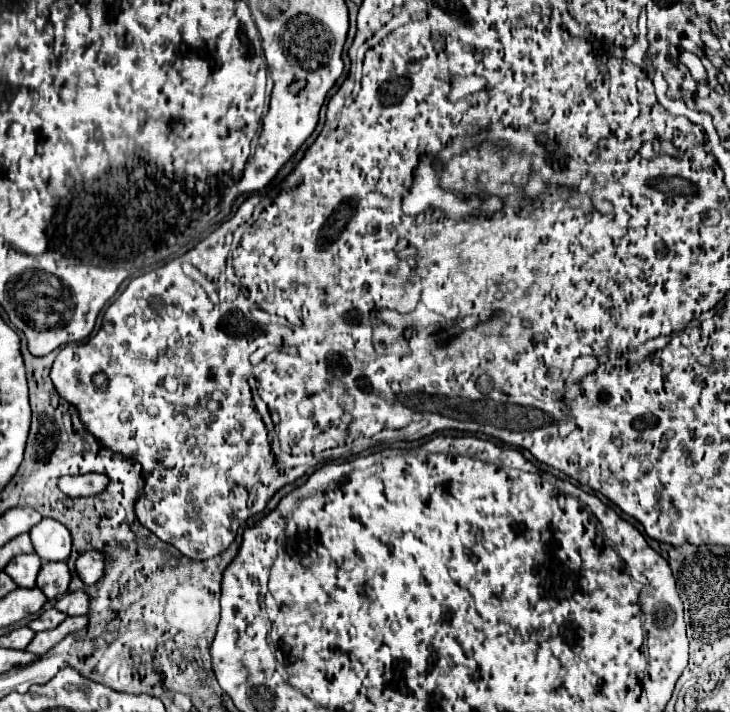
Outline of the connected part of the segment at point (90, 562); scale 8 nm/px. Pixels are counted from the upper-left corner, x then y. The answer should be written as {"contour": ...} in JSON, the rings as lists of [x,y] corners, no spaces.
{"contour":[[[88,551],[76,559],[76,573],[84,585],[94,585],[104,575],[104,555]]]}

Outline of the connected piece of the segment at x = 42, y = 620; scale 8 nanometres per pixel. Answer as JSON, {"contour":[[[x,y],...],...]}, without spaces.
{"contour":[[[48,609],[48,611],[42,611],[36,619],[28,621],[28,627],[30,627],[32,631],[46,631],[46,629],[58,627],[58,623],[62,623],[64,619],[66,619],[66,615],[62,615],[60,611]]]}

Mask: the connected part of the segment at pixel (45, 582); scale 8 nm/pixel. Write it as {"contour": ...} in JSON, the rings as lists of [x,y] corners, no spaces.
{"contour":[[[42,563],[36,585],[48,599],[58,599],[66,593],[70,583],[70,571],[66,563]]]}

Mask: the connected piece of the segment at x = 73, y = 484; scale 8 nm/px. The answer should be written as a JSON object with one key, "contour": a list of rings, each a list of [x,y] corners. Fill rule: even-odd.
{"contour":[[[84,473],[72,477],[60,477],[58,487],[68,497],[92,497],[108,487],[108,477],[102,473]]]}

